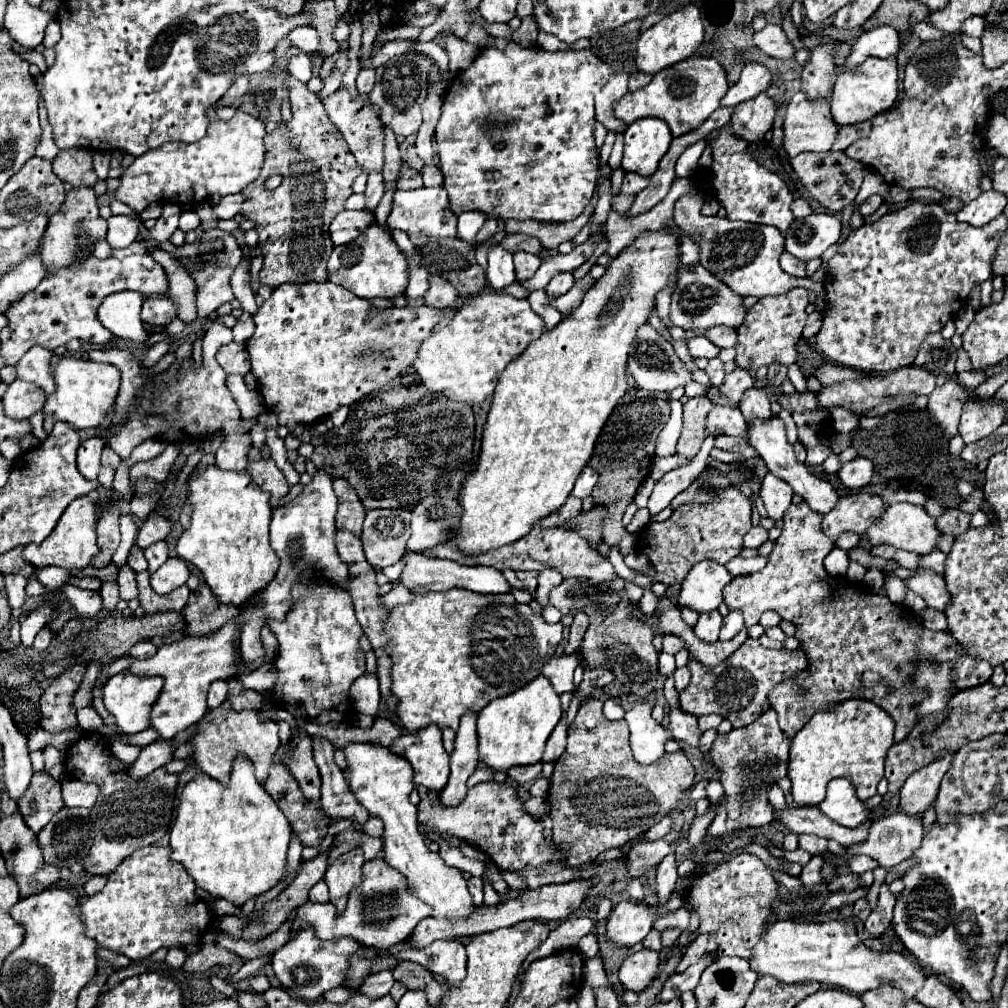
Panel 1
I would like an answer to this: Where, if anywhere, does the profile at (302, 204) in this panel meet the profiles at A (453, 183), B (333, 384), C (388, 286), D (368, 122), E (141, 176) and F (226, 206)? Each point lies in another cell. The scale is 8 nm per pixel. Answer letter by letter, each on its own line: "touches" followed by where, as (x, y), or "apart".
A: apart
B: touches (298, 283)
C: touches (327, 262)
D: touches (341, 136)
E: touches (261, 166)
F: touches (243, 202)

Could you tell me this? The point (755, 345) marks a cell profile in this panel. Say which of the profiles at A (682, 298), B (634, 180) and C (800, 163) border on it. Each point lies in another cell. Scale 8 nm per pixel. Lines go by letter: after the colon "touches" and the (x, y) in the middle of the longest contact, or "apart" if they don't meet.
A: touches (743, 320)
B: apart
C: apart

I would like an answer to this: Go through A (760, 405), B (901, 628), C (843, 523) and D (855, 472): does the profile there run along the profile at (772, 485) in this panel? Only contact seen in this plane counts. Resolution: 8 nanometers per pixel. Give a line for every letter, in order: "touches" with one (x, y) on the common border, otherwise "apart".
A: apart
B: touches (785, 510)
C: apart
D: apart

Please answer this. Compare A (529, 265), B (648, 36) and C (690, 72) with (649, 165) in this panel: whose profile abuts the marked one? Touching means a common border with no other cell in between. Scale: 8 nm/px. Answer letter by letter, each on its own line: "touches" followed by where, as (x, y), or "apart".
A: apart
B: apart
C: touches (656, 118)

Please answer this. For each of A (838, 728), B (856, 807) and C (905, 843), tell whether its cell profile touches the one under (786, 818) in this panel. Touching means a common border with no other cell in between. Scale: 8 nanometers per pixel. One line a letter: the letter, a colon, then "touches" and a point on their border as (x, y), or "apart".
A: touches (804, 805)
B: touches (837, 822)
C: touches (865, 838)

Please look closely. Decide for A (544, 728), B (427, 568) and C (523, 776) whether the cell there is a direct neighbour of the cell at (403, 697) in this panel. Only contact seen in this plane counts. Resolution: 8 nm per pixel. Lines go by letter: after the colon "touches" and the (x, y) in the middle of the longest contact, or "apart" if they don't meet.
A: touches (511, 692)
B: touches (462, 588)
C: apart

